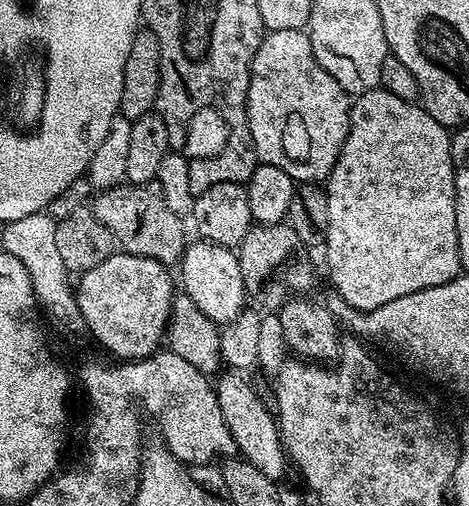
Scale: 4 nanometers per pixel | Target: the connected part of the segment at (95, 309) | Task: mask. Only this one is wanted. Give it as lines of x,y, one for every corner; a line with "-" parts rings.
113,253
100,265
79,276
75,284
75,294
79,309
89,326
89,336
97,339
106,350
120,361
145,359
155,351
161,350
166,339
168,319
172,316
174,275
167,266
150,257

